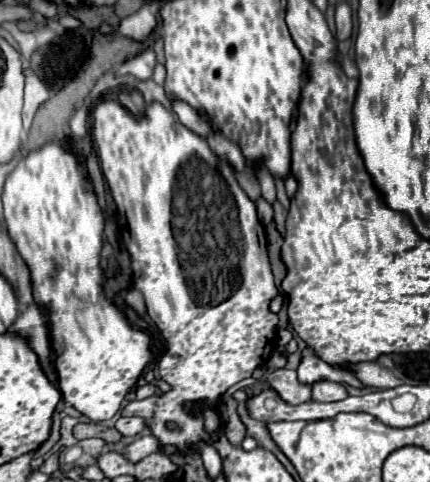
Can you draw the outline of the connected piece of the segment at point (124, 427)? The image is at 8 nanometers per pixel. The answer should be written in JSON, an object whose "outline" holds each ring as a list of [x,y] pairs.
{"outline":[[[120,417],[116,424],[115,428],[122,434],[124,437],[133,437],[138,433],[143,431],[145,423],[141,417]]]}

